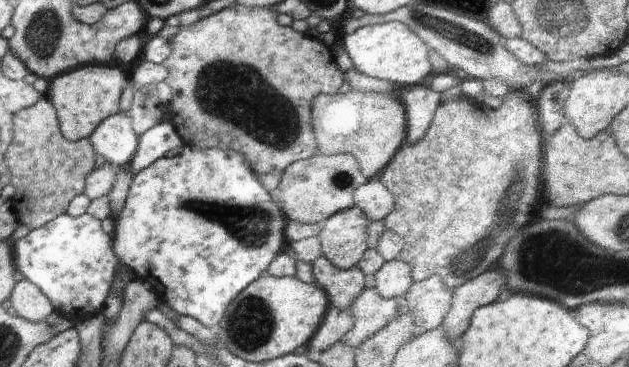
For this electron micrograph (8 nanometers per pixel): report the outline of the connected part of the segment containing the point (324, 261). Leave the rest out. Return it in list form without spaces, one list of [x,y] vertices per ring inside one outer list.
[[[321,255],[312,263],[316,283],[327,290],[333,306],[349,307],[367,289],[367,272],[359,266],[339,269],[329,258]]]

